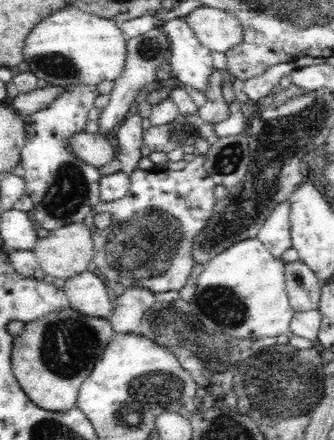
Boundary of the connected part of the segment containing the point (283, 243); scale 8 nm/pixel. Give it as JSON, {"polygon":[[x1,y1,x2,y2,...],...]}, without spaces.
{"polygon":[[285,200,273,208,256,237,275,258,281,259,281,254,292,247,290,232,290,200]]}

